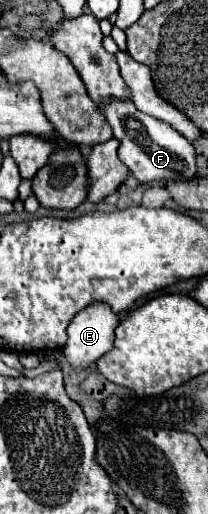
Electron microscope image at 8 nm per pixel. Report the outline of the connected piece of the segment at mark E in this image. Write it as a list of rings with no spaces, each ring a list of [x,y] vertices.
[[[89,304],[85,310],[81,310],[69,324],[67,328],[67,342],[57,354],[57,362],[67,362],[73,368],[89,368],[93,366],[105,352],[113,348],[113,338],[115,338],[115,328],[119,324],[119,316],[111,314],[111,308],[105,304]]]

